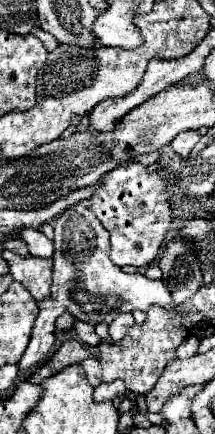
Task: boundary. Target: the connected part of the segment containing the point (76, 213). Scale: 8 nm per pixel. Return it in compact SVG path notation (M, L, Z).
M84 204L74 206L72 210L66 210L56 220L54 232L56 234L54 234L54 258L52 258L54 260L52 294L48 300L38 302L40 314L34 322L30 344L18 362L20 374L44 362L44 358L52 350L54 322L62 312L70 312L76 320L82 320L88 324L98 324L98 322L110 324L112 318L116 318L116 314L132 312L134 308L142 312L146 312L148 306L152 304L166 306L168 310L174 308L172 296L162 280L150 280L142 274L124 274L120 266L116 266L108 258L108 250L110 250L108 232L102 228L96 214Z

